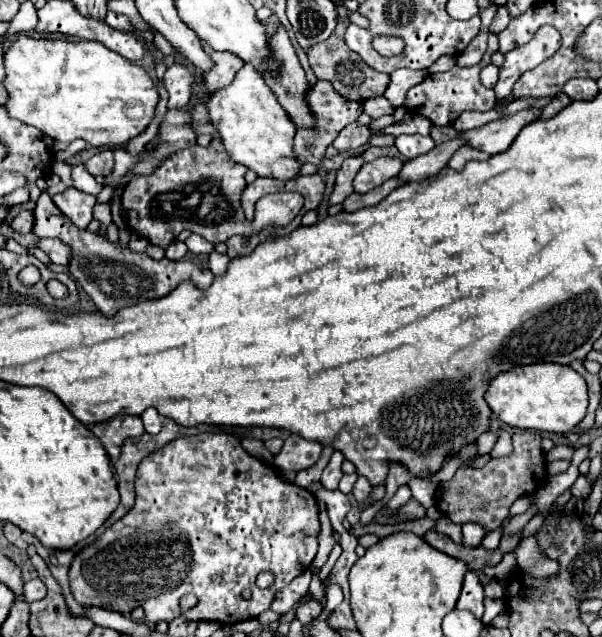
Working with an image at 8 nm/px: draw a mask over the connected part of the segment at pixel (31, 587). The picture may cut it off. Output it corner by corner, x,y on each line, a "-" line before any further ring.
30,580
24,584
24,600
26,602
42,600
44,596
46,596
46,586
42,580

